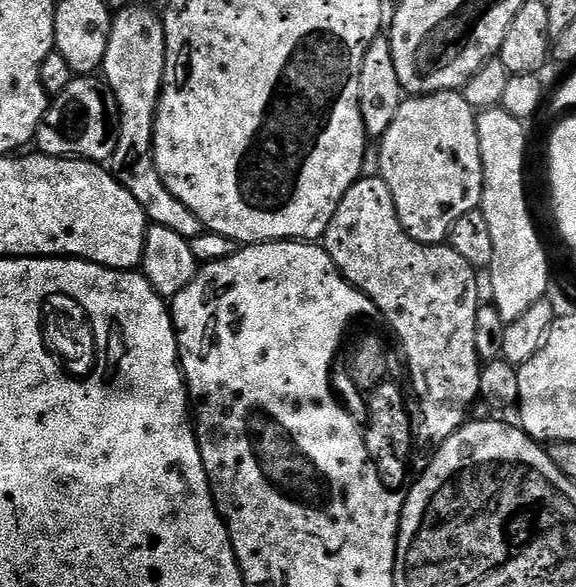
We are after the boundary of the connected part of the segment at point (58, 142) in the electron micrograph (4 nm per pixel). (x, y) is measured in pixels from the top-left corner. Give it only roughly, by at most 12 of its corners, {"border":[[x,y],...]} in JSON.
{"border":[[79,74],[52,99],[34,143],[45,156],[110,161],[119,107]]}

